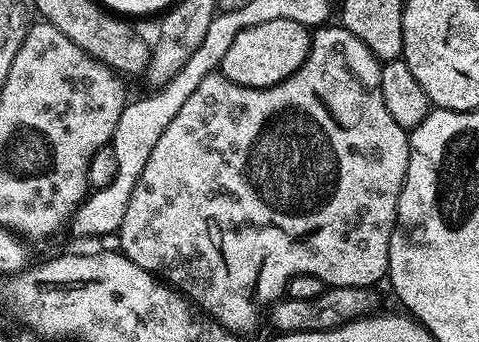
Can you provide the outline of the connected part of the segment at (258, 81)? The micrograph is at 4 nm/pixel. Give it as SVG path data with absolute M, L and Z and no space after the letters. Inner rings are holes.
M277 18L277 22L261 22L261 26L249 26L233 38L233 46L225 53L221 65L222 75L234 84L246 88L268 88L289 78L305 62L311 49L312 33L304 24Z

